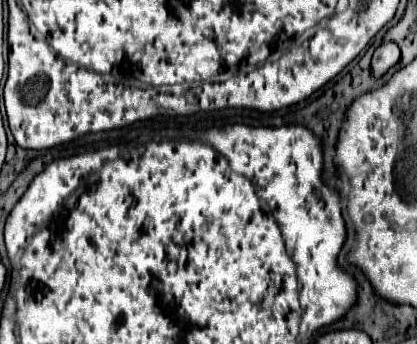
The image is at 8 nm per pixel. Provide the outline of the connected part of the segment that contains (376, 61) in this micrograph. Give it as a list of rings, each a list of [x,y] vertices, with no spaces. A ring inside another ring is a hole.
[[[388,42],[388,44],[380,46],[372,56],[372,66],[370,66],[372,76],[382,78],[392,66],[398,64],[398,60],[400,60],[400,48],[396,44]]]

